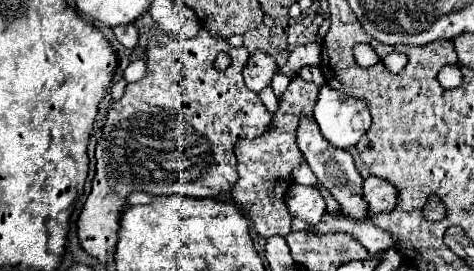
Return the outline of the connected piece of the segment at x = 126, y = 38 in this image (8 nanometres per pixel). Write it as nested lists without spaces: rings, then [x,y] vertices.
[[[122,25],[122,27],[114,27],[112,29],[116,39],[128,47],[128,49],[134,49],[136,47],[136,41],[138,41],[138,29],[134,25]]]

